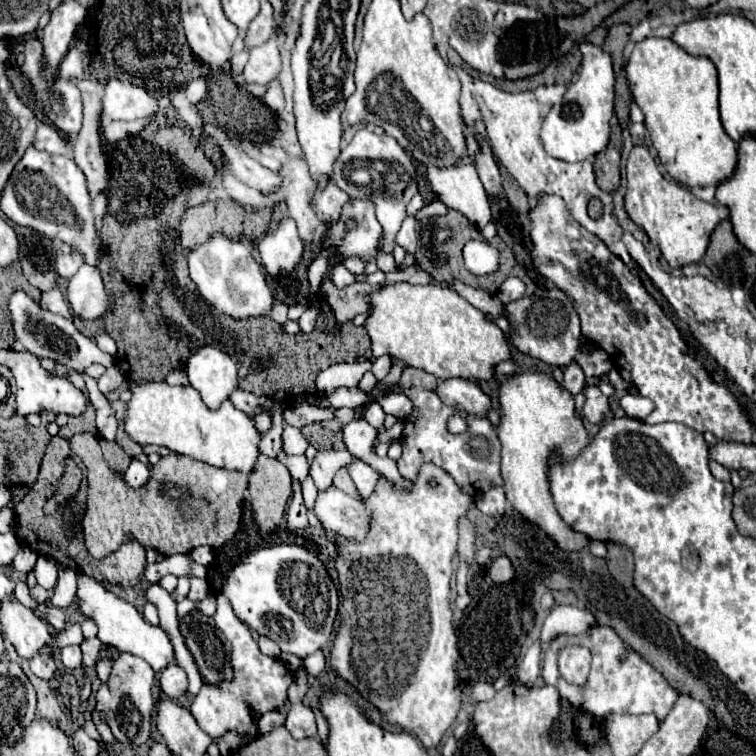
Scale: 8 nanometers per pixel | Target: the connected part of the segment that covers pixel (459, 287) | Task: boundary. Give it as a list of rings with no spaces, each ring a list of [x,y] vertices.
[[[456,280],[450,284],[450,288],[456,290],[460,296],[464,296],[474,308],[478,308],[478,310],[482,310],[482,312],[490,312],[490,314],[504,316],[504,308],[502,308],[504,304],[502,304],[496,296],[492,296],[492,294],[488,294],[488,292],[484,292],[484,290],[466,286],[466,284],[456,282]]]

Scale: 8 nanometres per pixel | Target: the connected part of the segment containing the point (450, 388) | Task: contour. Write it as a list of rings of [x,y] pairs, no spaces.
[[[466,378],[438,380],[434,392],[440,396],[444,404],[454,406],[462,412],[486,416],[490,410],[490,398],[472,380]]]

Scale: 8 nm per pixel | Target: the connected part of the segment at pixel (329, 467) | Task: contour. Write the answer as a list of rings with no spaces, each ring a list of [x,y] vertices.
[[[348,450],[318,451],[310,466],[309,475],[314,478],[318,490],[326,490],[332,484],[334,472],[355,459],[355,456],[352,456]]]

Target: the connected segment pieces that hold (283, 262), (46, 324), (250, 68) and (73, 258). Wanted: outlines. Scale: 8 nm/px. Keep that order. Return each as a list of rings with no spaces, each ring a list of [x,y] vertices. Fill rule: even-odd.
[[[292,218],[280,220],[274,230],[268,230],[258,242],[260,264],[272,276],[288,274],[302,258],[302,240]]]
[[[16,290],[12,292],[10,300],[8,300],[8,310],[10,310],[10,318],[12,318],[12,330],[14,330],[14,338],[34,356],[38,358],[46,358],[46,360],[54,360],[54,362],[64,362],[68,368],[74,368],[78,372],[84,372],[84,368],[88,368],[92,362],[114,362],[114,358],[106,352],[102,352],[90,338],[86,338],[84,334],[80,334],[76,330],[76,326],[72,324],[70,318],[64,318],[60,314],[54,314],[50,310],[40,308],[26,292]]]
[[[270,38],[266,44],[250,50],[250,60],[244,68],[244,80],[250,84],[268,84],[278,78],[282,70],[282,60],[278,52],[278,42]]]
[[[58,254],[54,262],[54,270],[58,276],[70,278],[72,274],[76,274],[80,264],[84,264],[84,258],[80,258],[80,254]]]

